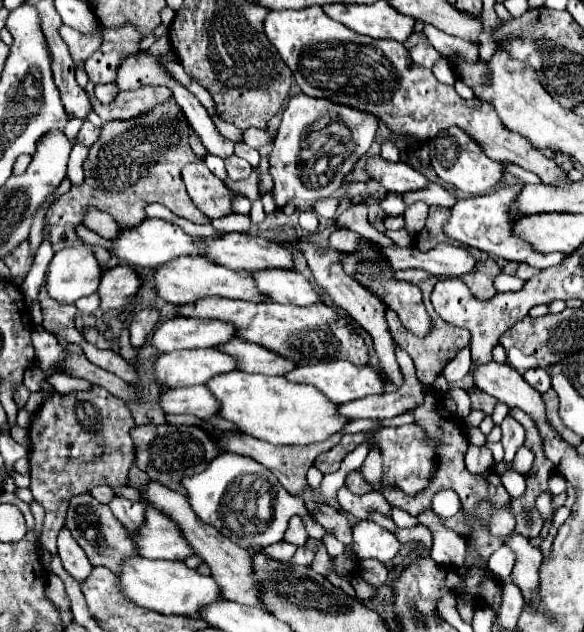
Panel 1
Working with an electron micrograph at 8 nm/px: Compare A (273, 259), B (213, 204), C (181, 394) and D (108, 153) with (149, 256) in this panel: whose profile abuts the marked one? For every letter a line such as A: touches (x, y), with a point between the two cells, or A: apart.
A: touches (204, 245)
B: apart
C: apart
D: touches (132, 226)

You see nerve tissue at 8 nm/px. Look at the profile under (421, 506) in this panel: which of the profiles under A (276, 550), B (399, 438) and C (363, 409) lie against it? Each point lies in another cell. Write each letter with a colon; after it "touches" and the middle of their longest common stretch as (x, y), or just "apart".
A: apart
B: touches (400, 487)
C: touches (421, 402)

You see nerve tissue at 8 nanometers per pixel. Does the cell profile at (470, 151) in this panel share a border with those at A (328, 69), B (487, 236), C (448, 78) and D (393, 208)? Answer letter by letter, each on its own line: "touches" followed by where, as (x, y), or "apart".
A: touches (471, 137)
B: touches (483, 193)
C: apart
D: apart

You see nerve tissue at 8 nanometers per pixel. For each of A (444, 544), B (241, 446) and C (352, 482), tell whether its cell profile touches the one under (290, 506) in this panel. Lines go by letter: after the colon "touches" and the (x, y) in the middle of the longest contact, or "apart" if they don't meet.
A: apart
B: touches (267, 469)
C: apart

